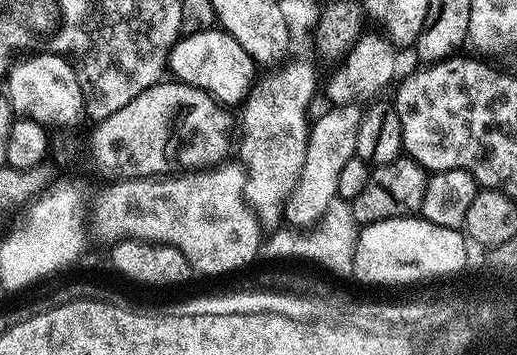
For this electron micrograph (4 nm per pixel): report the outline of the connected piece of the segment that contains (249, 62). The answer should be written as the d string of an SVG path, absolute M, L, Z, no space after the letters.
M219 27L181 36L168 52L168 69L176 81L208 92L225 107L243 103L258 77L258 66L246 47Z

